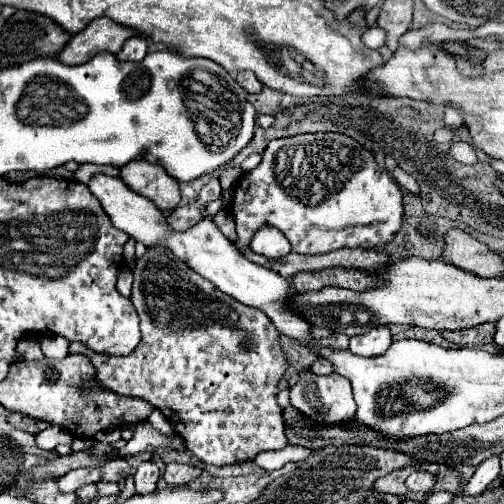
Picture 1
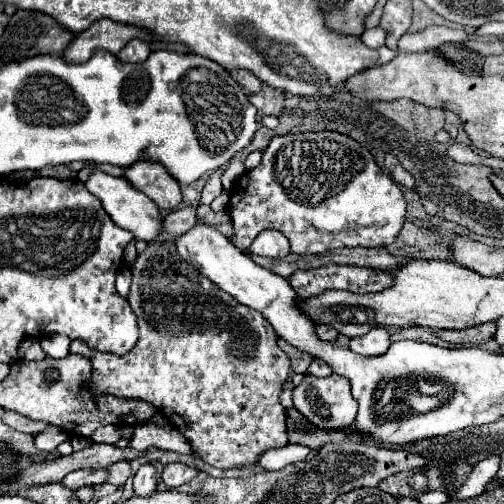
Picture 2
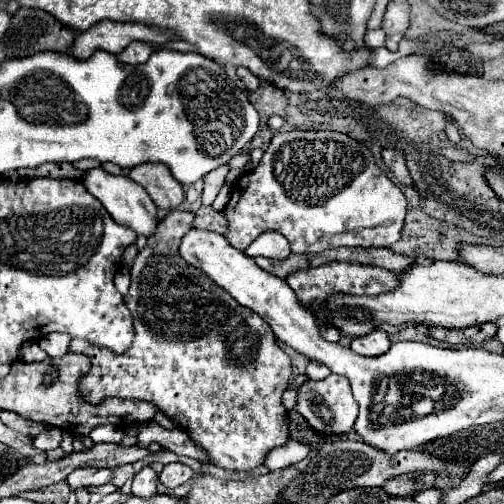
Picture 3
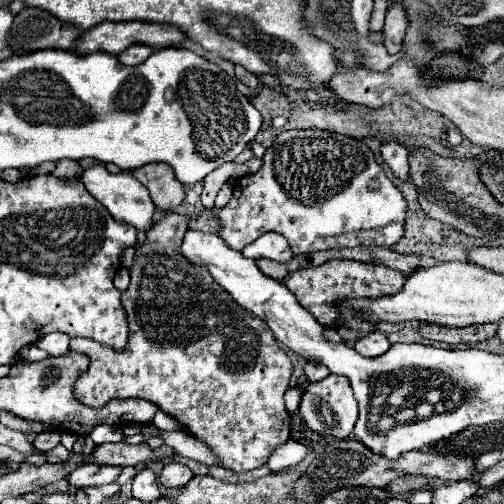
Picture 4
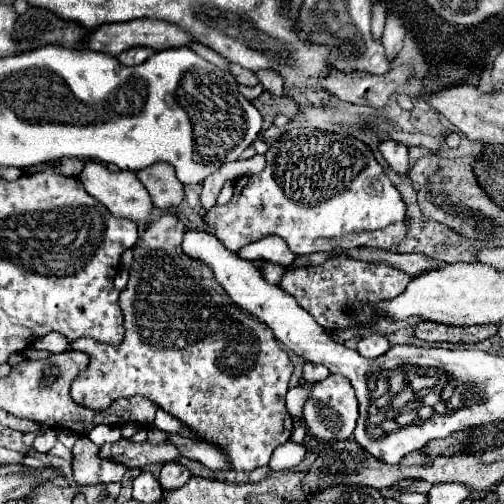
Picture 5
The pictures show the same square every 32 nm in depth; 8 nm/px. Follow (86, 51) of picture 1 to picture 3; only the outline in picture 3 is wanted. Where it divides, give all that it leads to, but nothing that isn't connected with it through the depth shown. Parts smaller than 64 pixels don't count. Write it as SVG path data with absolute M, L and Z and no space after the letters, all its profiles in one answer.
M102 20L90 26L86 32L80 32L72 48L68 50L68 54L74 56L76 60L86 60L96 50L108 50L110 54L118 54L132 40L142 40L148 44L164 44L170 38L172 34L156 32L156 28L148 28L144 24L124 24L124 22Z

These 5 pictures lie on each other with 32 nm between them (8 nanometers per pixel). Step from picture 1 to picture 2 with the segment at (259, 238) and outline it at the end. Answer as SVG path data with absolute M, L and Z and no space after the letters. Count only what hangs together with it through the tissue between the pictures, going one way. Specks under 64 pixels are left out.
M268 228L268 230L262 230L254 238L248 252L258 254L258 256L266 256L266 258L284 258L286 254L290 254L290 244L282 232Z

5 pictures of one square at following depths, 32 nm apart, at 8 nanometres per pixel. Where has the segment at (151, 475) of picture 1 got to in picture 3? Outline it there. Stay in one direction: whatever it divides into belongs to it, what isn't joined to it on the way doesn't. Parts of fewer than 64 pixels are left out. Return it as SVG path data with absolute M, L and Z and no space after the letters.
M144 466L136 476L134 476L134 482L132 482L132 494L134 496L140 496L140 498L150 498L156 492L156 484L158 484L158 474L150 468L150 466Z

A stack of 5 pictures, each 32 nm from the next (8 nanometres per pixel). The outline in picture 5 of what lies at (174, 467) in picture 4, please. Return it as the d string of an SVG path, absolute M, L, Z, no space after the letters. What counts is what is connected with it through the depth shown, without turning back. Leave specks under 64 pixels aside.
M166 462L158 476L158 482L166 490L176 490L176 488L182 488L190 480L190 476L192 476L192 472L186 466L182 466L178 462Z

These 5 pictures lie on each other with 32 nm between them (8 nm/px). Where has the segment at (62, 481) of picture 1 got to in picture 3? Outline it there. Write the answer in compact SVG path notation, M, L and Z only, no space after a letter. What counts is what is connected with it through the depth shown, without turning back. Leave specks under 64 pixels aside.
M78 468L66 478L66 484L70 486L70 490L90 488L90 486L106 484L110 476L112 476L110 468Z

